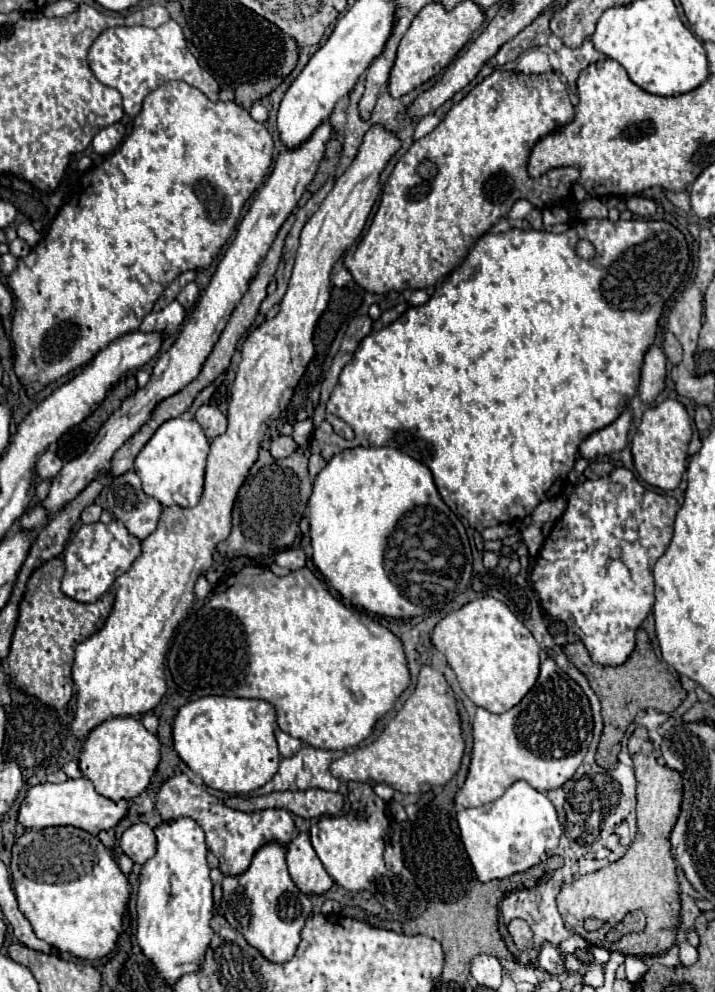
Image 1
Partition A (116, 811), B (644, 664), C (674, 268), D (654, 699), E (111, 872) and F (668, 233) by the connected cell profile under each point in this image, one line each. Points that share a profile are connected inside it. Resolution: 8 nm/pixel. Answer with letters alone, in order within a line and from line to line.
A
B D
C F
E

